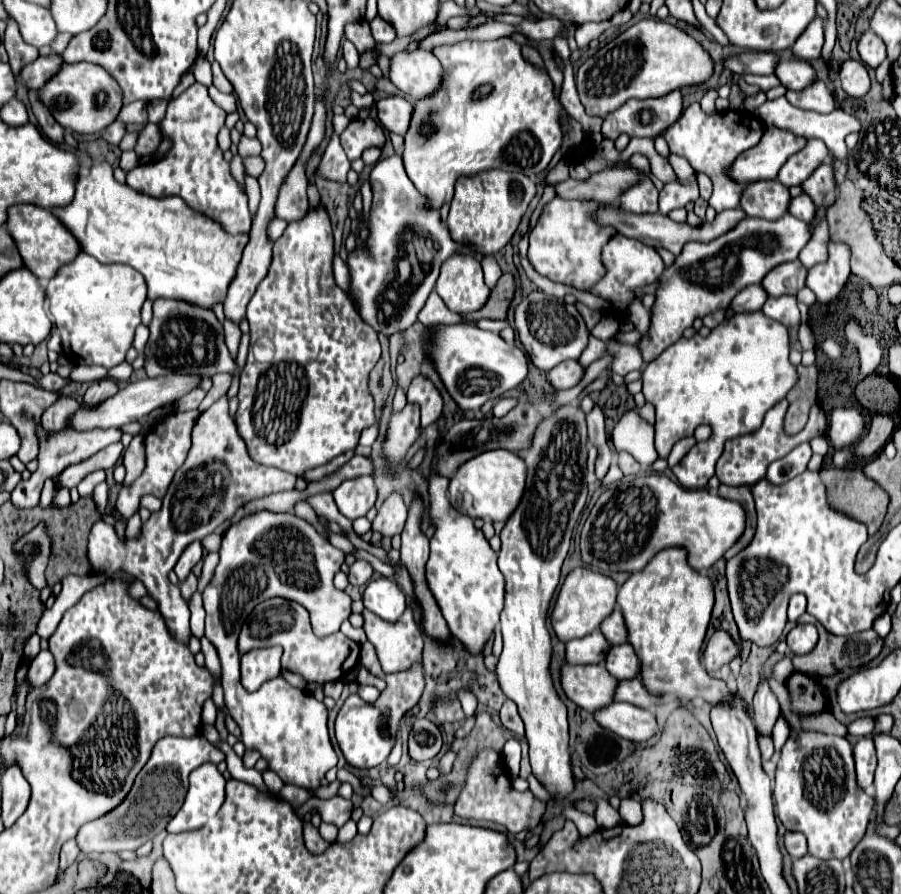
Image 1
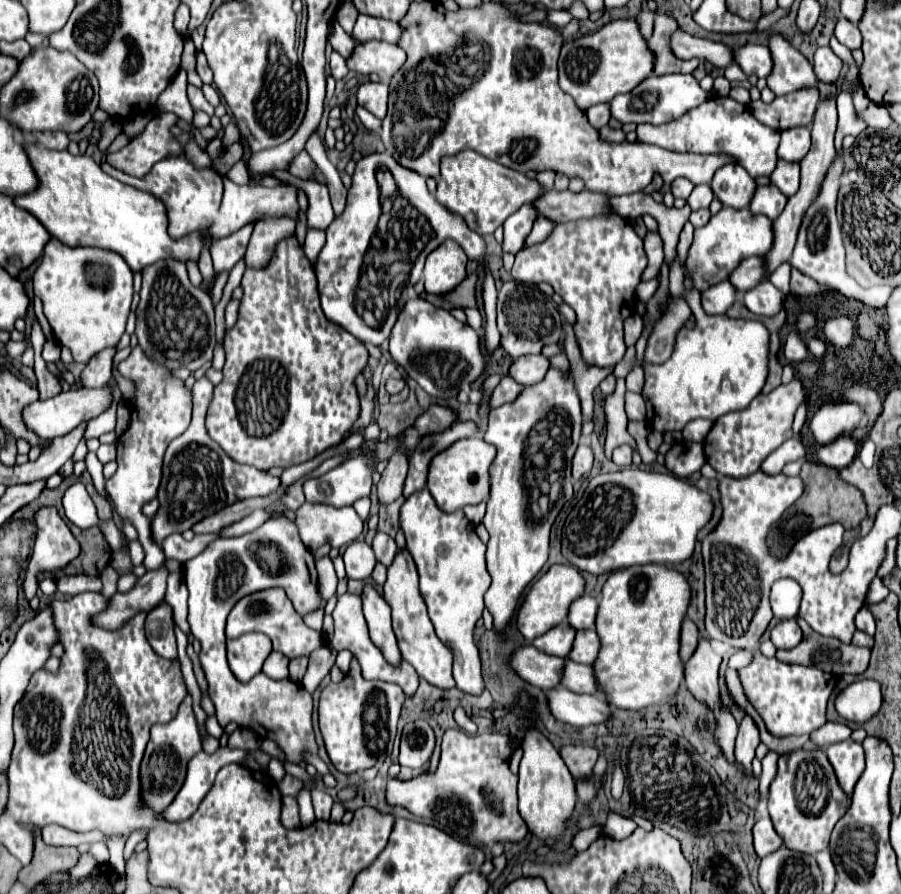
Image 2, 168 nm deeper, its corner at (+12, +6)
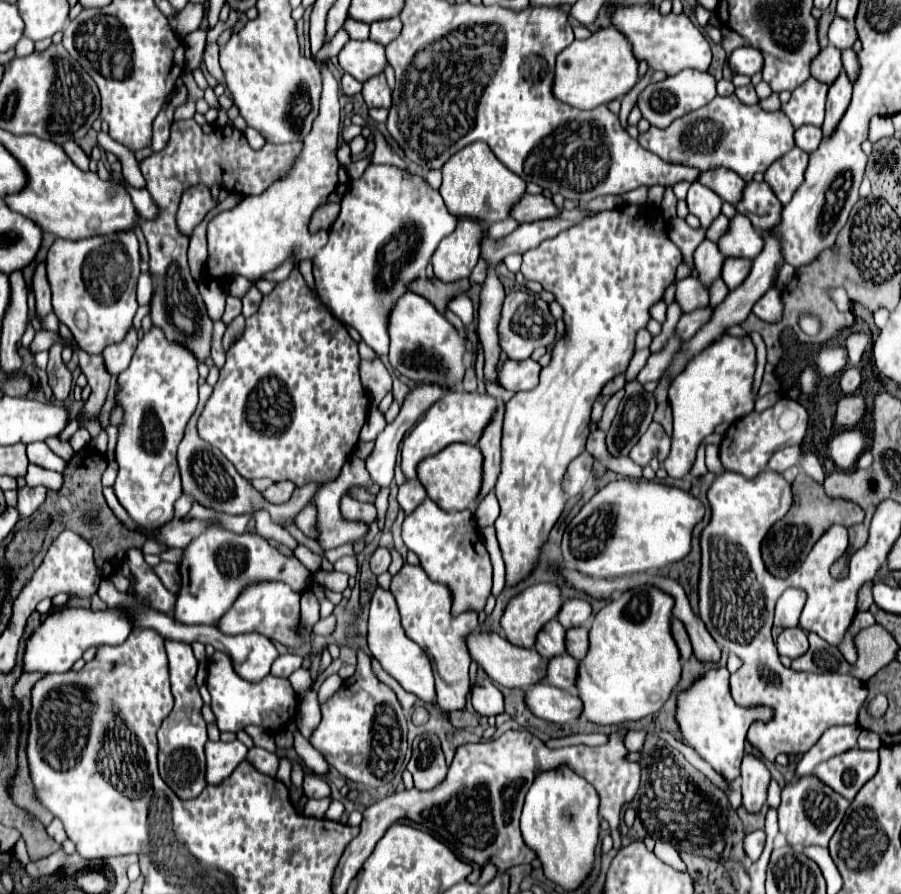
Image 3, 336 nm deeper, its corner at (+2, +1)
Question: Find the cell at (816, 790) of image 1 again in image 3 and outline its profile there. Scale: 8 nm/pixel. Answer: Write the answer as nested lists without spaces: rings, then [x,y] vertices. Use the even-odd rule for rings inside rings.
[[[811,774],[799,778],[797,782],[789,782],[783,788],[781,806],[779,806],[779,830],[787,836],[787,842],[791,846],[811,846],[811,844],[827,846],[839,822],[843,820],[847,808],[849,808],[849,800],[829,790],[829,786],[825,786],[823,782],[817,782],[817,778],[813,778]]]

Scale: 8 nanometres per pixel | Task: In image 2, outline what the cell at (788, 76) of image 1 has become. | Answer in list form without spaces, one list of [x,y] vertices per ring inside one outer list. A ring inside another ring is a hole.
[[[745,45],[735,51],[735,63],[745,71],[745,75],[769,77],[773,71],[773,57],[765,45]]]

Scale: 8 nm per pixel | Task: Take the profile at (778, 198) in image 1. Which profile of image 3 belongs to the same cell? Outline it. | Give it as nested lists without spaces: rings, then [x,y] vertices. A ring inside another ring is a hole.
[[[725,168],[705,170],[705,172],[699,174],[697,182],[701,182],[707,188],[711,188],[725,202],[729,202],[733,206],[735,206],[737,198],[741,198],[741,186],[745,186],[745,182],[741,178],[737,178],[737,174],[733,170],[725,170]]]

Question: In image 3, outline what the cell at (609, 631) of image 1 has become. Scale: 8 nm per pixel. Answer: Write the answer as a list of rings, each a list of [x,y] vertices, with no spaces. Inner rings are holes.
[[[583,598],[565,600],[559,614],[557,614],[557,620],[565,628],[583,626],[583,624],[589,622],[589,618],[591,618],[591,604],[587,600],[583,600]]]

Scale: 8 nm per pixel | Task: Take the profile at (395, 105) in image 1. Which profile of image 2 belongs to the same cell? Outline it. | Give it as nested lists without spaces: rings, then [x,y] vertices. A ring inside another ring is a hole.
[[[363,83],[357,89],[357,103],[379,119],[387,115],[387,99],[389,99],[387,83]]]

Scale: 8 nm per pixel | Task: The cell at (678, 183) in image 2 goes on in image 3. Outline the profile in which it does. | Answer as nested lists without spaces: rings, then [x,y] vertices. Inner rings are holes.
[[[693,182],[687,192],[687,204],[689,204],[689,212],[695,214],[703,230],[707,230],[711,222],[721,214],[723,200],[717,194],[713,194],[713,190],[701,186],[699,182]]]

